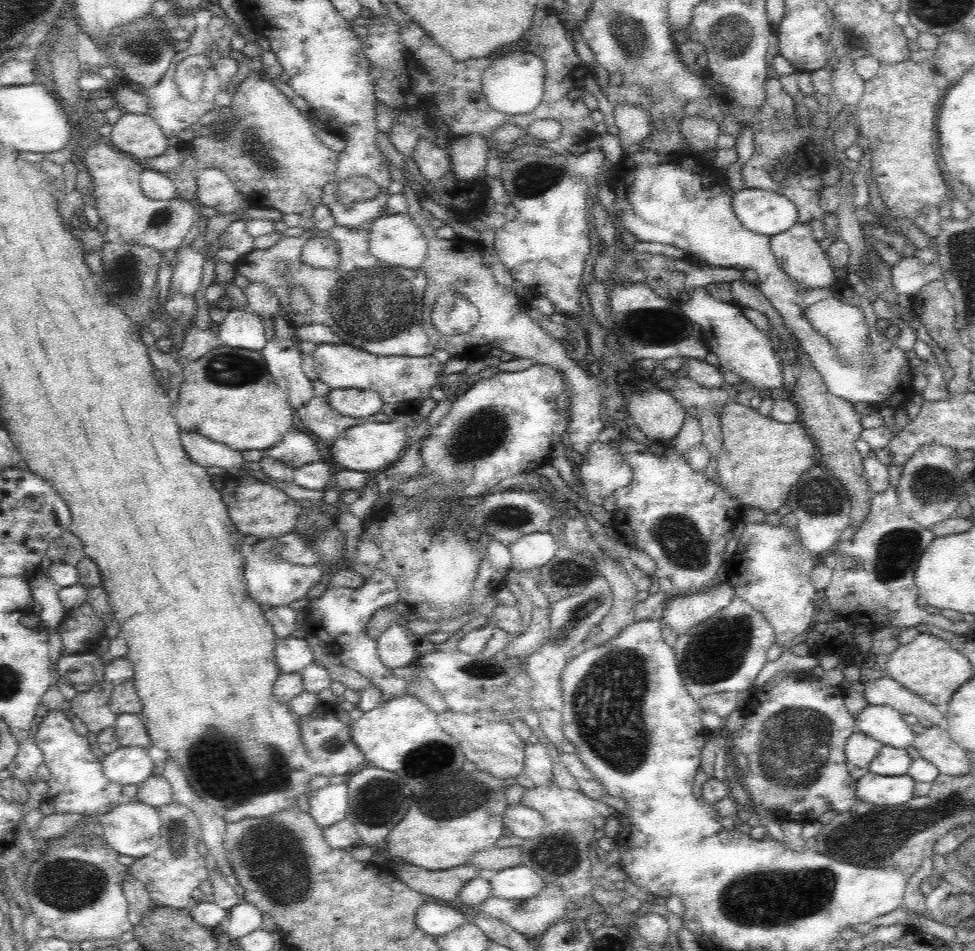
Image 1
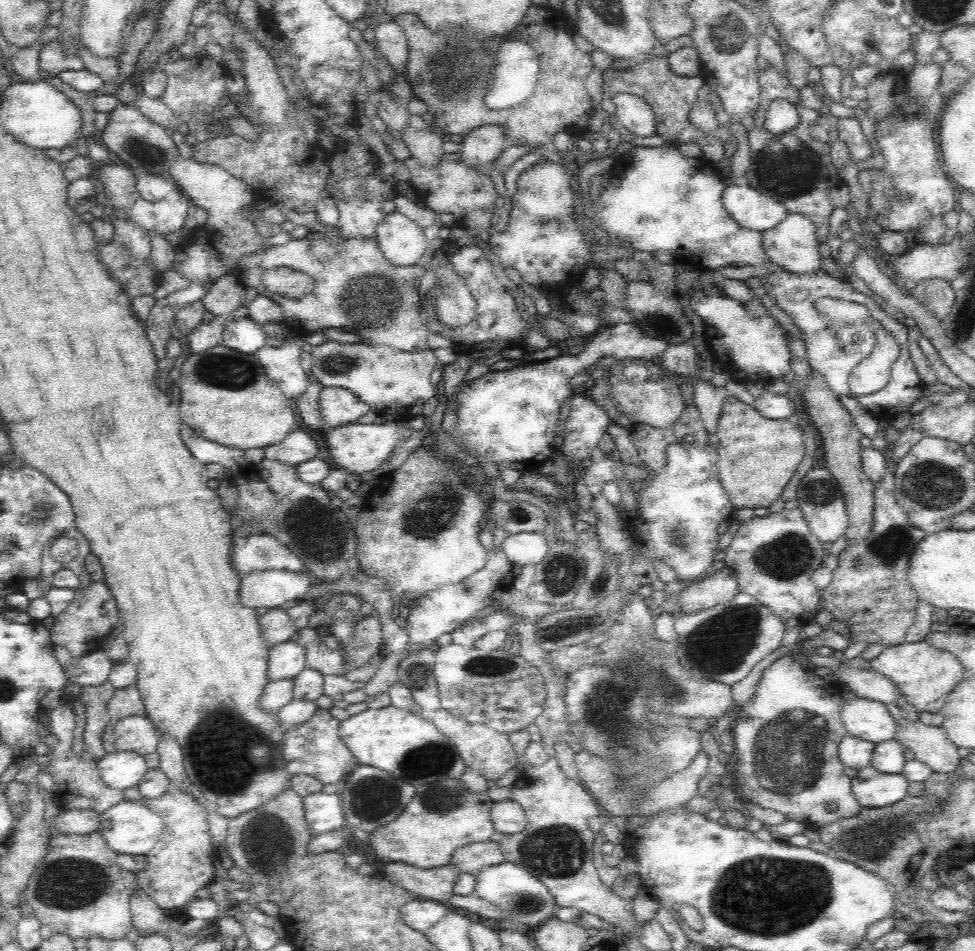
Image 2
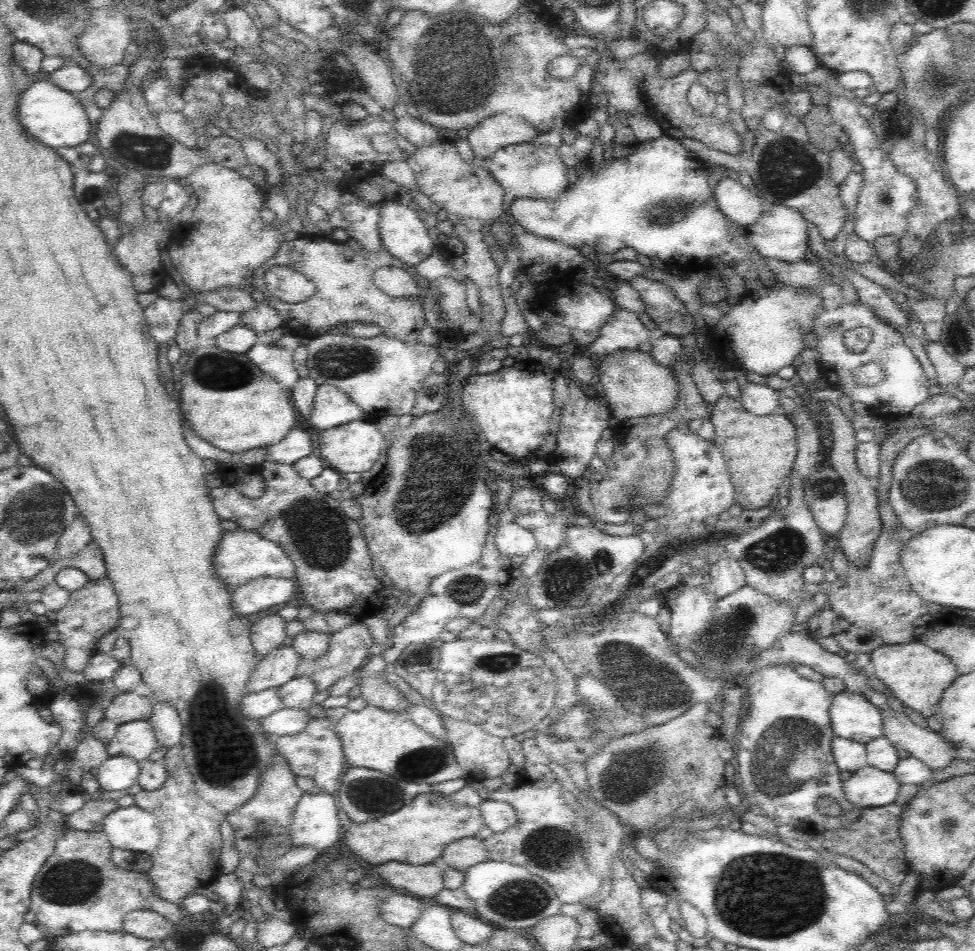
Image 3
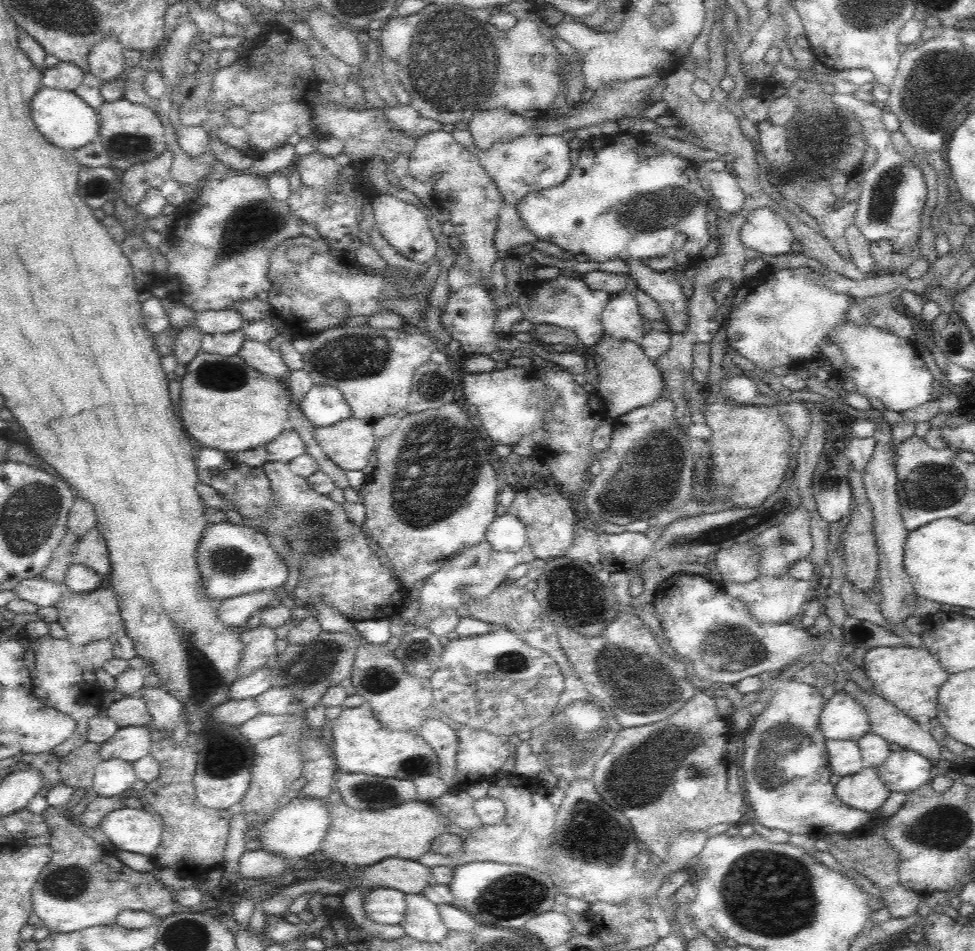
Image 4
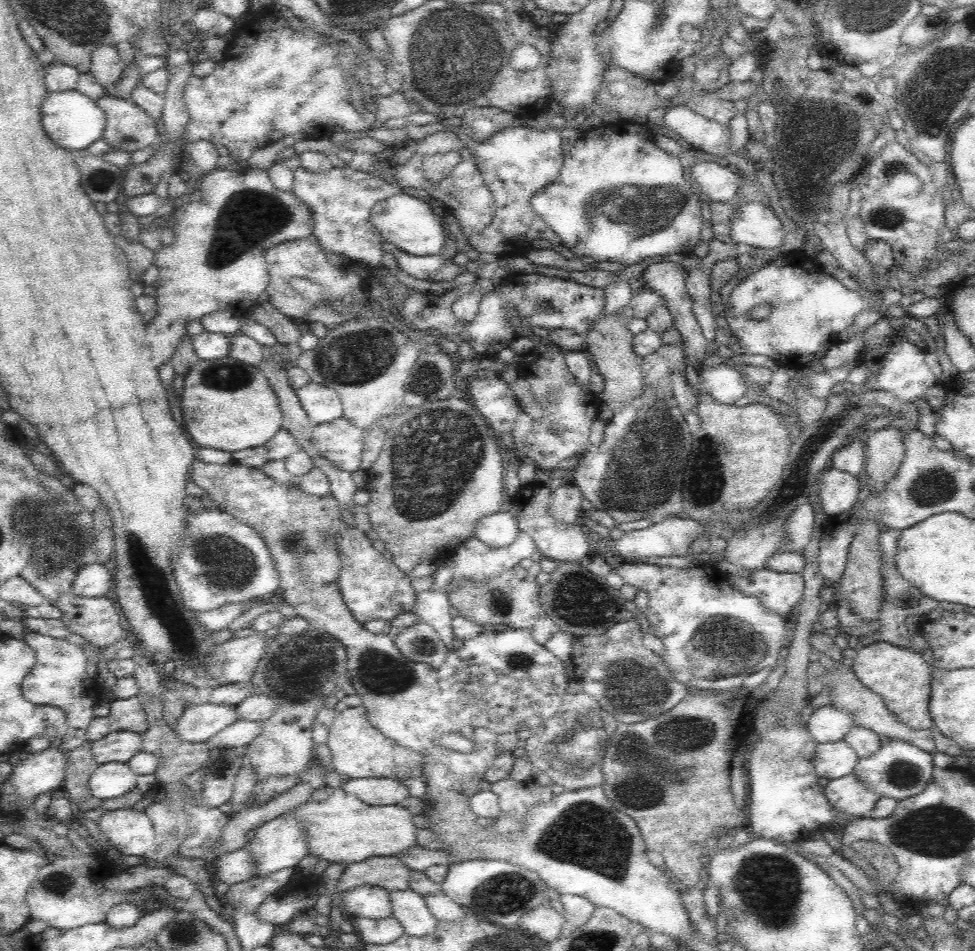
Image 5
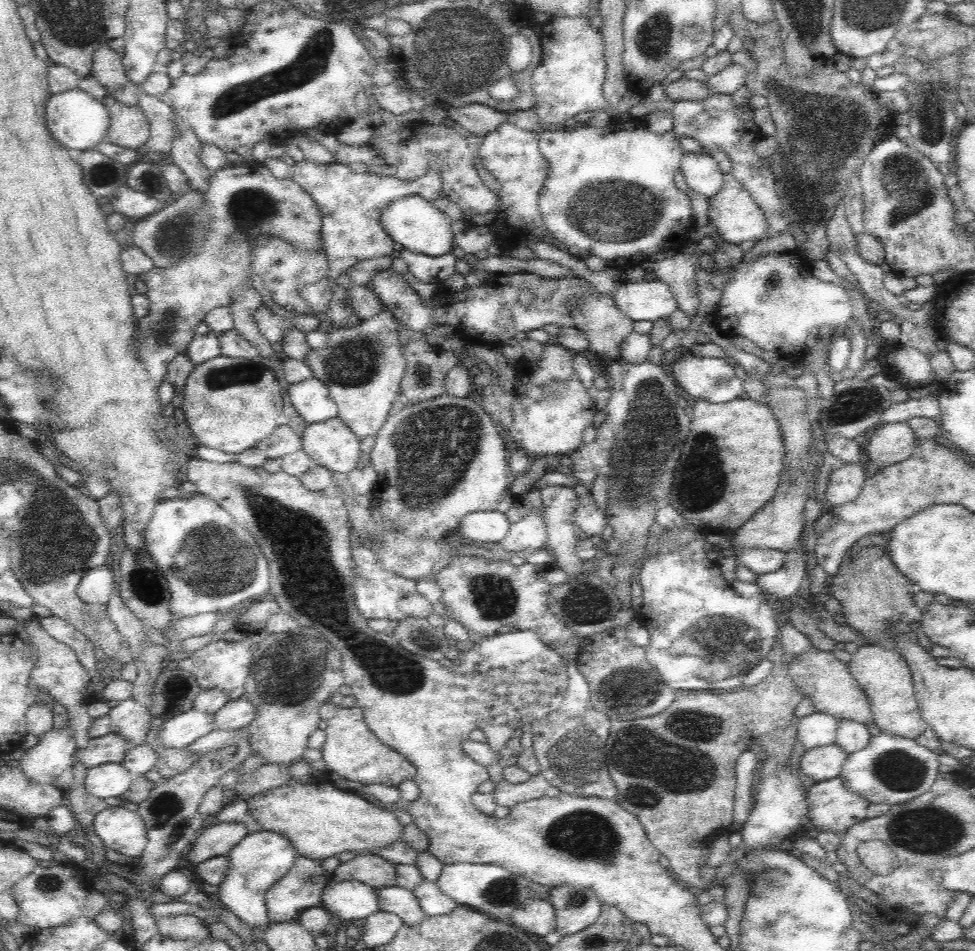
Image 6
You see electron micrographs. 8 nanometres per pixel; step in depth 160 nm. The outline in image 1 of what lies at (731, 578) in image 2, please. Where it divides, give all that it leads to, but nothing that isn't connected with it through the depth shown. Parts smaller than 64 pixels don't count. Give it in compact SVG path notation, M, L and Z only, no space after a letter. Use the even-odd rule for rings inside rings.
M728 582L711 584L706 590L688 596L676 596L664 606L664 623L677 635L711 618L735 598L735 590Z

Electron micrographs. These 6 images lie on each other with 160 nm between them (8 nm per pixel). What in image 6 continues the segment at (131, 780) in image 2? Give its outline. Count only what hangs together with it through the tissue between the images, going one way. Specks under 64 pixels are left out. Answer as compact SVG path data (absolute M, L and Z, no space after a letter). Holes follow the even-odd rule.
M106 763L87 769L84 788L98 798L121 797L131 784L130 776L122 763Z

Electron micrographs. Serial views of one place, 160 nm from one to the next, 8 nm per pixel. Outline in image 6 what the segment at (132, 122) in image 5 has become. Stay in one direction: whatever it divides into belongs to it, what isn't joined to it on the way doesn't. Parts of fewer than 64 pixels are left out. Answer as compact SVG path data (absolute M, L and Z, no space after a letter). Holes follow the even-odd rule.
M109 95L102 103L108 109L111 119L106 141L124 148L141 149L149 138L149 123L141 108L125 106Z

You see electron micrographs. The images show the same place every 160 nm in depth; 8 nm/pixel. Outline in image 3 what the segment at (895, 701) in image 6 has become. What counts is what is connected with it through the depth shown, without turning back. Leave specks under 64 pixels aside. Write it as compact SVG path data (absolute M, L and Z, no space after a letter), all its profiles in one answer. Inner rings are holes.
M916 639L900 645L884 644L872 650L869 655L878 679L902 704L916 710L925 718L939 712L944 690L948 689L958 676L956 665L952 664L950 658Z

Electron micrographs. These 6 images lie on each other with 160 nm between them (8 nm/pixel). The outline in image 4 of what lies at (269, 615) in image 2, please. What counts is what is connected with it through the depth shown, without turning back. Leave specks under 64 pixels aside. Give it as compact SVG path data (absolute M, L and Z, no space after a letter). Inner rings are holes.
M260 625L254 630L242 632L240 641L244 643L244 652L240 656L239 676L248 676L260 668L268 667L277 655L274 629Z

